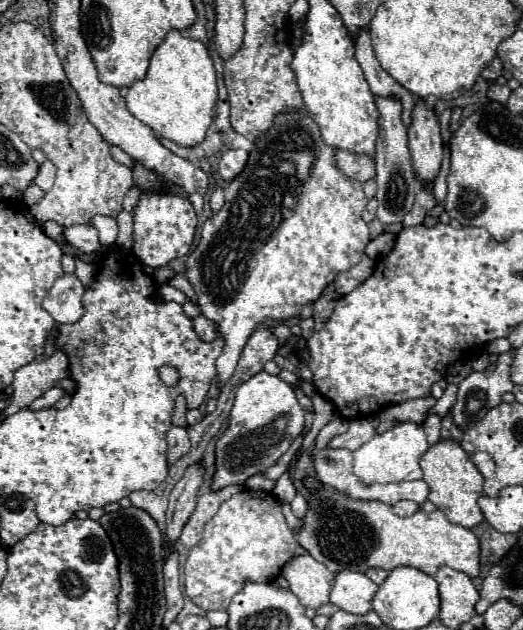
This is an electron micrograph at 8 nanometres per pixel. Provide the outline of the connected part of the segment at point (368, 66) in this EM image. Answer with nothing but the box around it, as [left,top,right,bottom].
[356,30,414,126]

